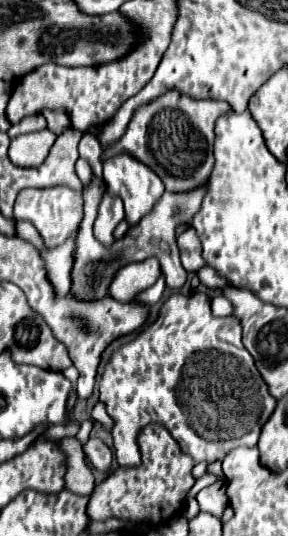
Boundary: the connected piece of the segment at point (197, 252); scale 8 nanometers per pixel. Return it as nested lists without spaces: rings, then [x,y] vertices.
[[[188,227],[178,235],[178,249],[180,249],[182,265],[186,271],[198,271],[200,267],[204,267],[200,239],[192,227]]]

